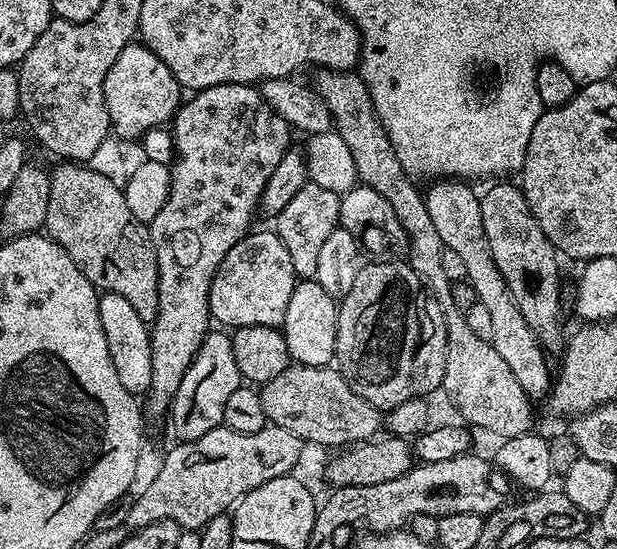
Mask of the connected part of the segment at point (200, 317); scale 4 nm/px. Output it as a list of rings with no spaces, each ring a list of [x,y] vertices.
[[[222,84],[212,88],[198,89],[194,94],[188,96],[191,97],[188,100],[186,97],[180,103],[179,110],[173,117],[173,135],[177,159],[170,165],[171,185],[169,186],[169,198],[165,198],[165,206],[161,206],[161,210],[157,210],[157,214],[151,219],[149,225],[153,254],[157,254],[157,314],[149,324],[151,329],[153,378],[151,379],[151,391],[146,393],[145,396],[145,408],[150,415],[152,412],[155,416],[161,415],[162,412],[164,415],[170,409],[171,399],[177,394],[177,386],[181,386],[181,378],[185,378],[185,370],[189,370],[197,350],[201,350],[204,338],[206,338],[208,332],[212,331],[213,317],[209,306],[209,290],[211,289],[215,272],[221,266],[225,254],[229,254],[229,250],[233,250],[233,246],[237,246],[237,242],[242,240],[252,227],[251,219],[254,218],[255,212],[257,213],[259,208],[259,195],[265,190],[265,182],[269,182],[270,176],[273,175],[273,170],[277,170],[277,166],[283,160],[283,155],[292,147],[291,136],[293,137],[293,130],[285,122],[285,118],[281,118],[281,114],[274,112],[269,106],[269,102],[265,102],[263,93],[258,87],[250,84]]]

